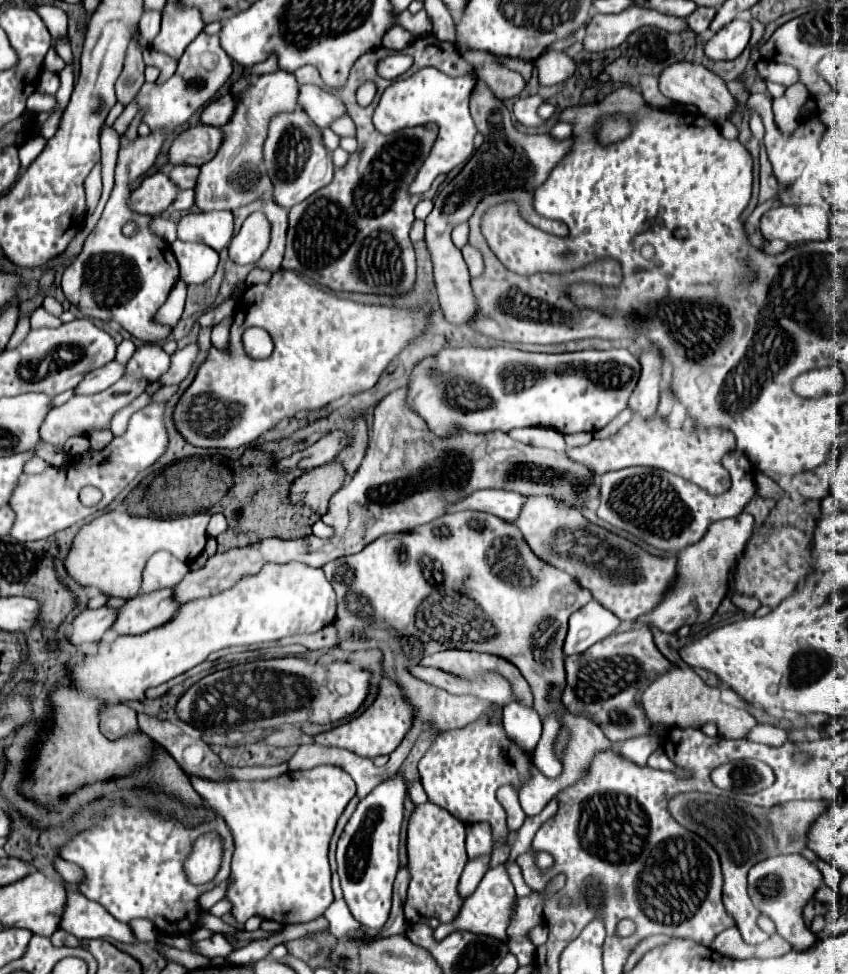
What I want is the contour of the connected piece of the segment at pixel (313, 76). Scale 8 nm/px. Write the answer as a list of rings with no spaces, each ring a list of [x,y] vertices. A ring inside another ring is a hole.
[[[313,65],[299,67],[299,69],[295,71],[295,77],[297,77],[299,85],[307,85],[307,83],[311,83],[311,85],[317,85],[317,87],[325,87],[325,83],[321,81],[319,71],[317,71]]]

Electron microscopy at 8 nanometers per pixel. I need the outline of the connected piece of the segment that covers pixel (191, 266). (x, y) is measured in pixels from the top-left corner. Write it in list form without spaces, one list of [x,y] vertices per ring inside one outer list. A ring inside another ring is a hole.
[[[177,239],[171,243],[171,251],[177,257],[181,279],[187,285],[205,283],[207,279],[211,279],[219,263],[219,253],[203,243],[189,243]]]

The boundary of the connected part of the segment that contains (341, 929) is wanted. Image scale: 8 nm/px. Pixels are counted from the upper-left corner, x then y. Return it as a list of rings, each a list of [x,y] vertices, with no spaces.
[[[333,873],[333,893],[335,893],[335,901],[327,907],[327,911],[323,913],[323,917],[329,921],[331,925],[331,935],[335,935],[337,939],[343,937],[347,931],[351,929],[359,929],[361,925],[353,919],[353,915],[349,913],[349,907],[345,903],[345,899],[339,899],[341,897],[341,887],[339,887],[339,877],[337,873]]]

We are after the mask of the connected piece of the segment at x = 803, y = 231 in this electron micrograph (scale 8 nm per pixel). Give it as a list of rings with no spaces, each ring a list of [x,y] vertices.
[[[781,205],[769,209],[761,217],[761,233],[765,239],[783,239],[787,243],[807,243],[829,239],[831,215],[813,205]]]

